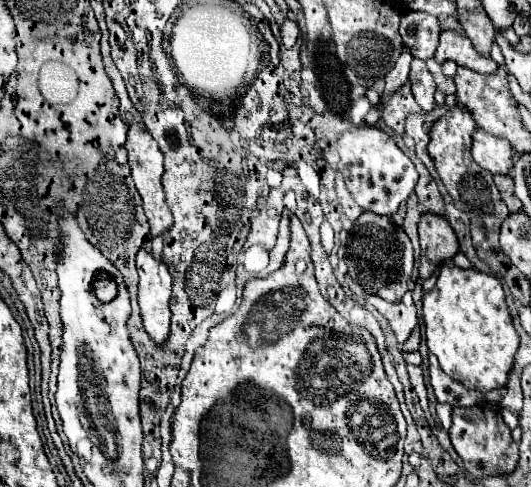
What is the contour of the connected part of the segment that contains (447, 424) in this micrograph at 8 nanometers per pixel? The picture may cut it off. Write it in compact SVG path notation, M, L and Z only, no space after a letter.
M438 403L436 407L441 426L446 431L448 431L452 424L452 410L453 408L448 404Z

